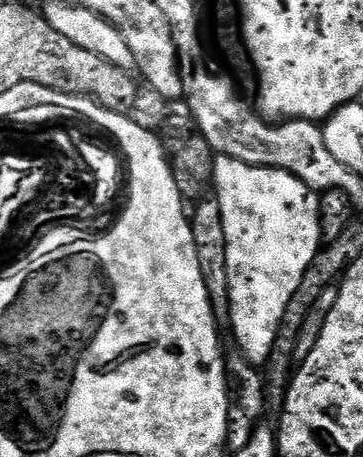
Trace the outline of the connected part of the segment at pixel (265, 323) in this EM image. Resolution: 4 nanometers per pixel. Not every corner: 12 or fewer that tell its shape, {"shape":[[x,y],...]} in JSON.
{"shape":[[217,158],[229,324],[266,363],[324,241],[296,175]]}

